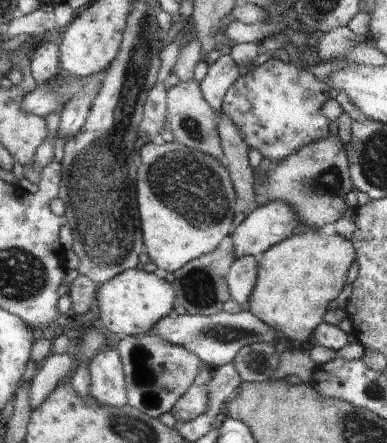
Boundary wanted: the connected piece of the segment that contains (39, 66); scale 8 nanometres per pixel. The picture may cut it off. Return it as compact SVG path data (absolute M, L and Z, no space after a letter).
M40 42L37 45L34 55L32 55L30 67L32 71L32 77L37 83L38 87L47 86L47 82L55 77L60 69L59 47L51 42Z

